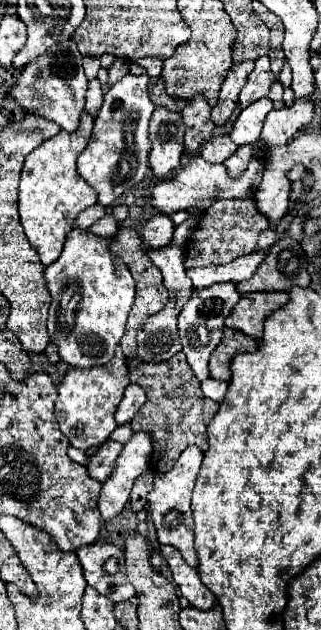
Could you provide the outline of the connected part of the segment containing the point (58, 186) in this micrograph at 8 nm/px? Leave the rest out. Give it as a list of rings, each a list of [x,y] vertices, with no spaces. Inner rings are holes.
[[[84,112],[80,128],[76,132],[70,134],[66,130],[60,130],[56,136],[42,142],[24,162],[18,194],[20,222],[24,226],[28,242],[38,252],[44,266],[50,266],[60,256],[66,234],[74,228],[78,214],[96,204],[96,192],[76,172],[76,156],[86,148],[92,134],[92,124],[94,118]]]

